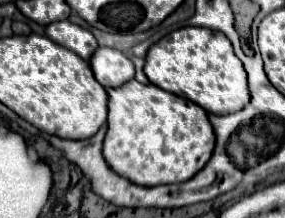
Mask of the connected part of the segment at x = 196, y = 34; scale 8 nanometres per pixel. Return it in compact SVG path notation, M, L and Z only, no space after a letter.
M181 27L151 45L145 57L145 75L153 85L181 95L213 115L235 113L251 99L245 69L233 53L231 41L205 27Z

